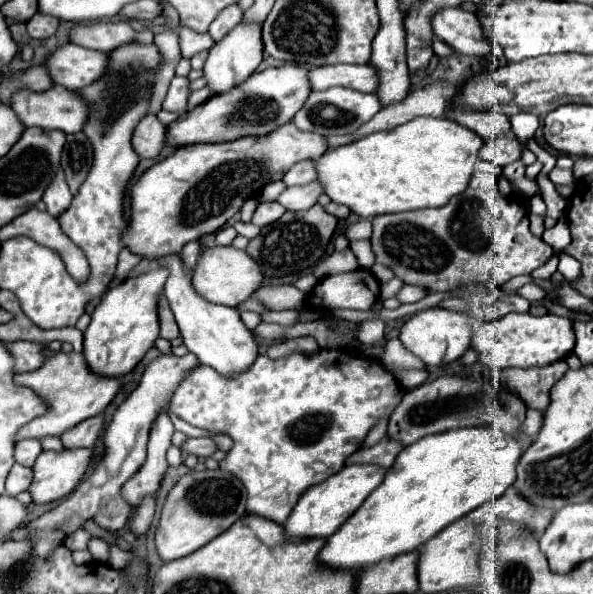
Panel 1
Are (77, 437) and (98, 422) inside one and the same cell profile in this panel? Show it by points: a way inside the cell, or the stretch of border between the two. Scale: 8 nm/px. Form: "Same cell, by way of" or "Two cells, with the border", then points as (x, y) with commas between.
Same cell, by way of (85, 426)

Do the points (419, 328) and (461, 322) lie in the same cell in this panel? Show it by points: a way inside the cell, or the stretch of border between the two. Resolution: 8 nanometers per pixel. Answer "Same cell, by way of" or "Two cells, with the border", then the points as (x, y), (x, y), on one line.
Same cell, by way of (459, 321)

